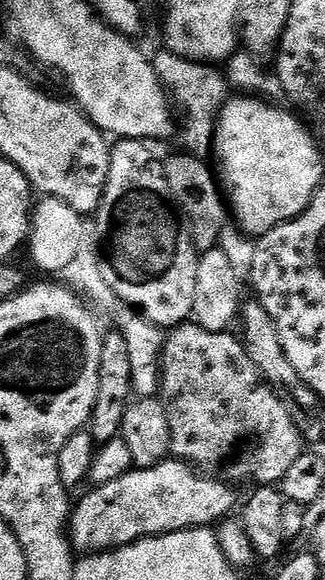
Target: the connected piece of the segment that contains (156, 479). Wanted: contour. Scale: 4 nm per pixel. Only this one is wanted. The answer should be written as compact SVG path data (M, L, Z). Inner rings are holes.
M168 458L159 465L135 468L117 480L106 482L78 506L76 503L71 514L71 534L79 546L81 541L85 552L108 552L132 546L143 538L207 528L230 515L235 506L232 490L230 485L203 475L188 462Z

